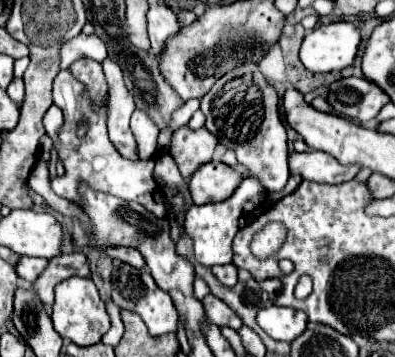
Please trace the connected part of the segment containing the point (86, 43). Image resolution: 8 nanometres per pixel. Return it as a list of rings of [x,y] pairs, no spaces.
[[[79,33],[79,37],[75,37],[75,39],[67,41],[67,45],[63,45],[63,49],[61,49],[61,69],[69,69],[71,63],[75,63],[81,57],[103,63],[105,57],[107,57],[105,43],[97,35]]]

